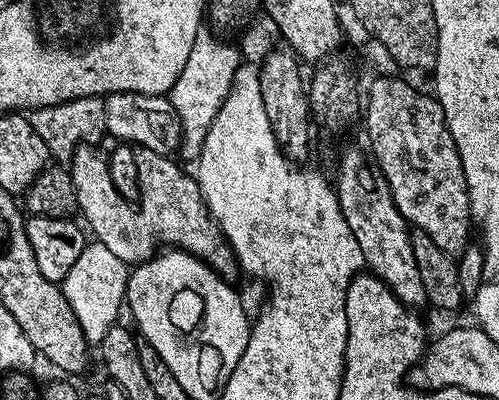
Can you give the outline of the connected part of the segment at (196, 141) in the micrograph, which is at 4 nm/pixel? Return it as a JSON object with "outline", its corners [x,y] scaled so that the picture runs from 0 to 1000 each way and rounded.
{"outline":[[[407,73],[391,93],[391,113],[383,113],[383,133],[375,140],[375,163],[367,163],[367,183],[359,183],[351,213],[335,230],[335,245],[345,253],[363,295],[359,388],[365,388],[365,400],[391,403],[401,393],[415,328],[423,323],[423,308],[431,303],[455,233],[467,220],[471,183],[487,165],[477,120],[441,108],[425,83],[429,85],[425,75]]]}

